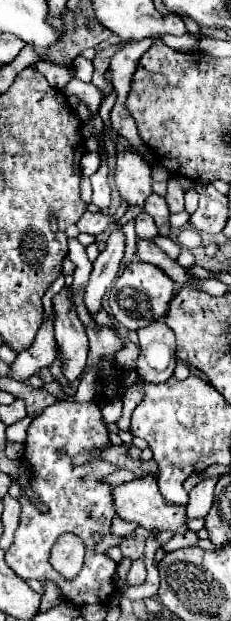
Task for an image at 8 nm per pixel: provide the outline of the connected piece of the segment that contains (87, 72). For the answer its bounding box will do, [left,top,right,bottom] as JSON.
[73,55,93,83]

